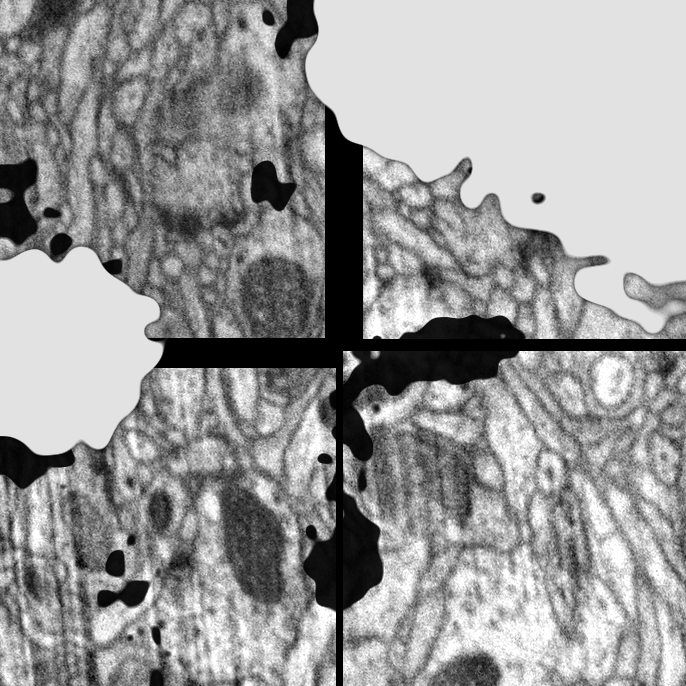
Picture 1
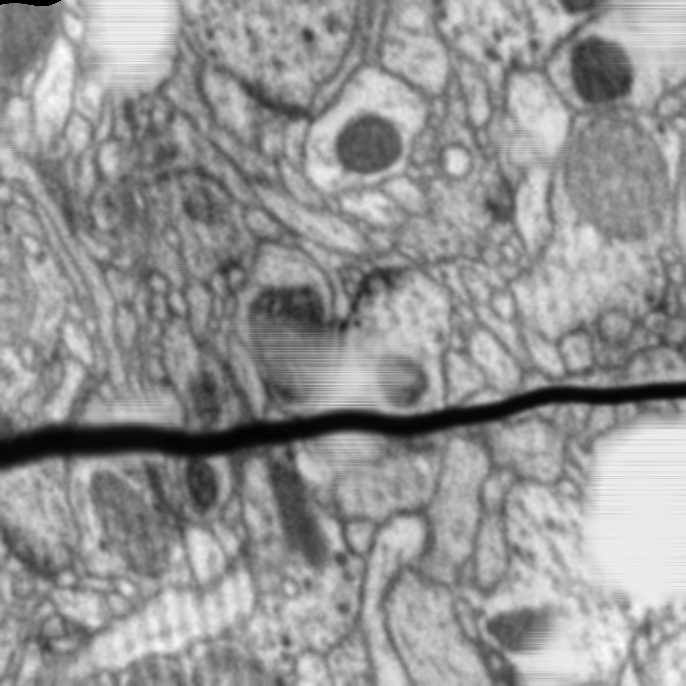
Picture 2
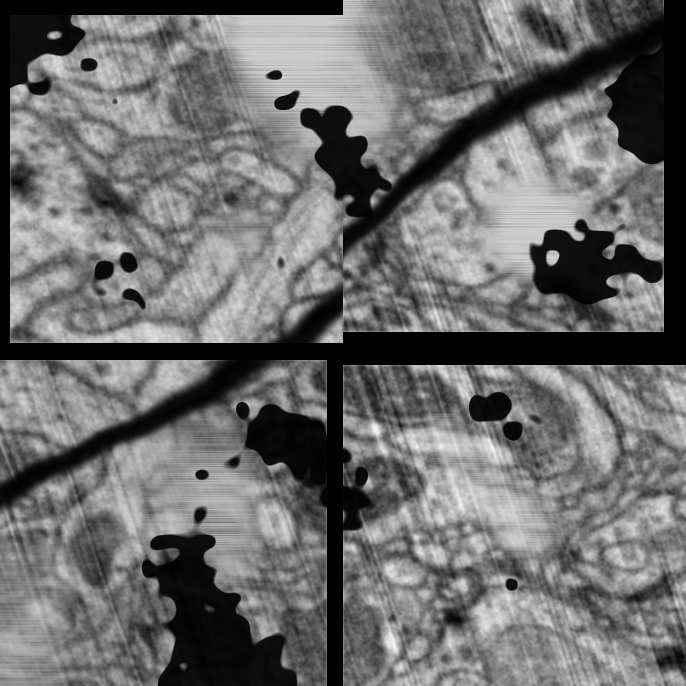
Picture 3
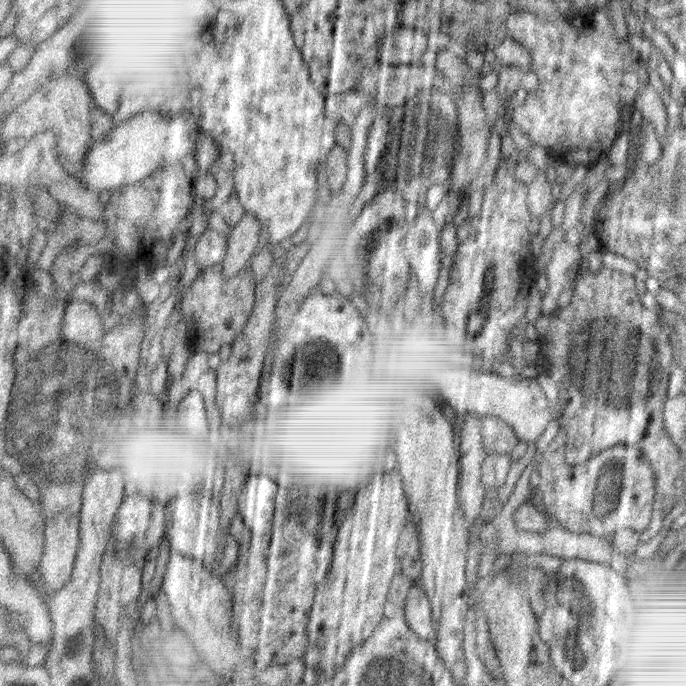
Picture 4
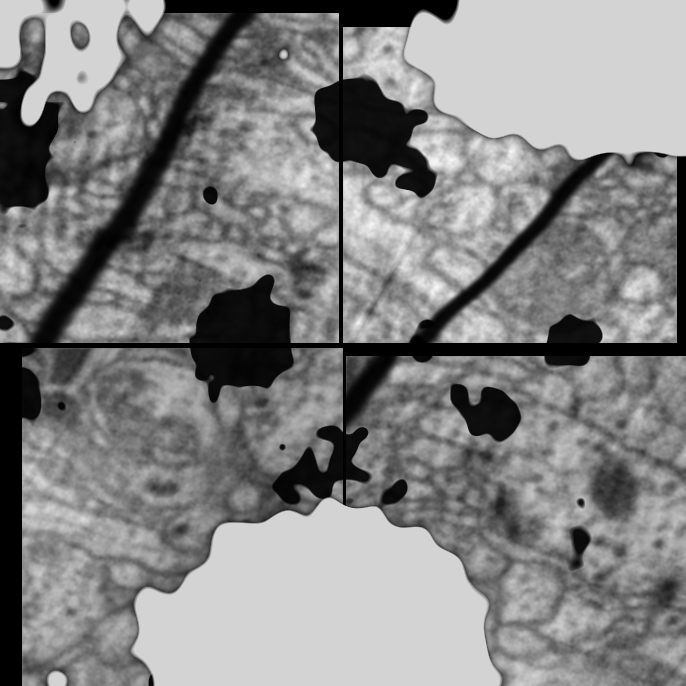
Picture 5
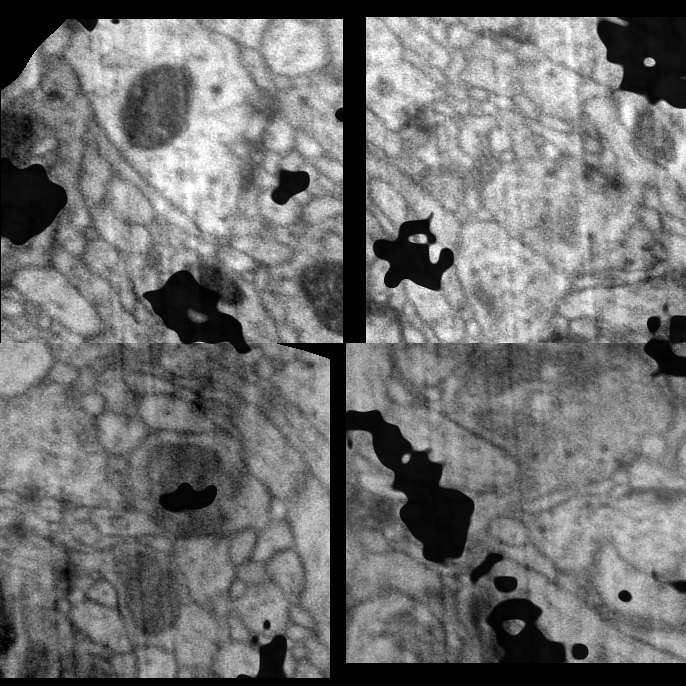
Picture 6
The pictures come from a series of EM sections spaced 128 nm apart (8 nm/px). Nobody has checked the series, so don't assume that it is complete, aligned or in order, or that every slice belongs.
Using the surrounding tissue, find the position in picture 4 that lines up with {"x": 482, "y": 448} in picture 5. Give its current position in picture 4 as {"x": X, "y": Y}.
{"x": 268, "y": 174}

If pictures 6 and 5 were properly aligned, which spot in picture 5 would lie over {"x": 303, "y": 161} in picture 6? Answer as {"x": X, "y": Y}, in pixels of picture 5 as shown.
{"x": 453, "y": 505}

